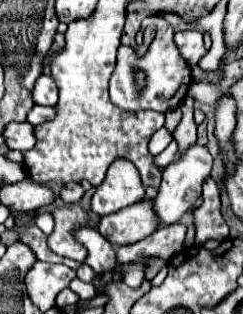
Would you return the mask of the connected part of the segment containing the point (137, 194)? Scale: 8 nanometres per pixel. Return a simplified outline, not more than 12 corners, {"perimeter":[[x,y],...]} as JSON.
{"perimeter":[[113,161],[91,209],[111,215],[145,197],[131,161]]}

